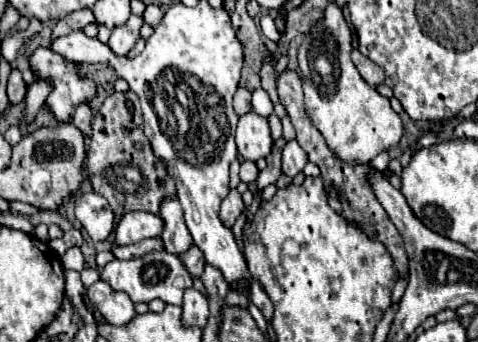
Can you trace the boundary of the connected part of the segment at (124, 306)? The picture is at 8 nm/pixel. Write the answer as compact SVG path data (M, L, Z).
M97 280L87 288L87 298L93 308L113 326L125 326L137 316L131 298L125 292L113 290L103 280Z

